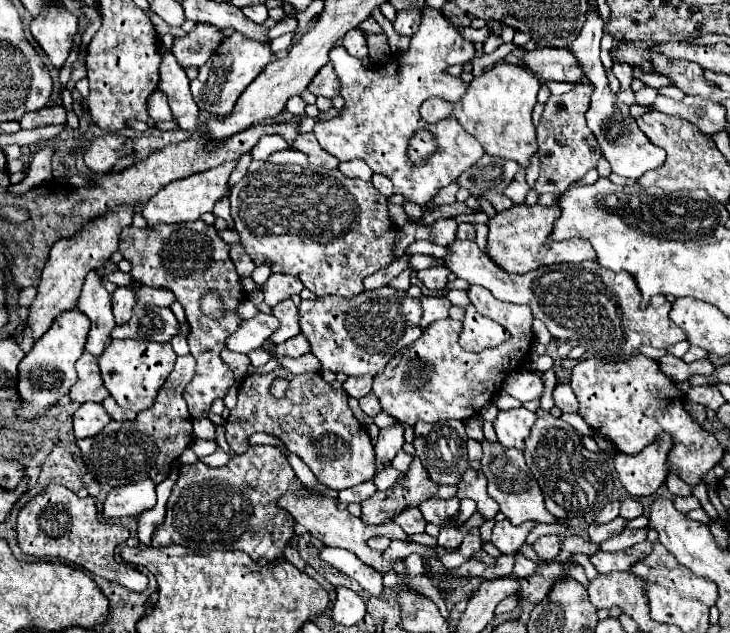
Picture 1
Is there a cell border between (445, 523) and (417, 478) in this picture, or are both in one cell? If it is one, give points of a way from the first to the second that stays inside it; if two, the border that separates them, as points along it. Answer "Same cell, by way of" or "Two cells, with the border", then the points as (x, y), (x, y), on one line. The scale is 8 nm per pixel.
Two cells, with the border (419, 508), (419, 505), (421, 503), (424, 503), (424, 500), (427, 499), (437, 498), (447, 500), (453, 499), (453, 497), (456, 496)

